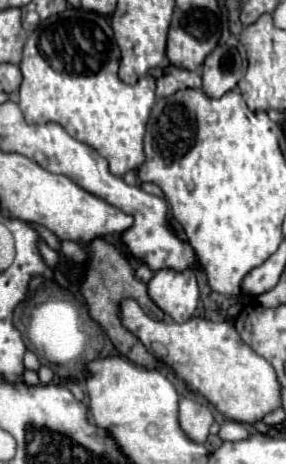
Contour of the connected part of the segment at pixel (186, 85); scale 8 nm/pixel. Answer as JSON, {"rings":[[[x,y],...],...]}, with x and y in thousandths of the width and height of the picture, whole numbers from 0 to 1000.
{"rings":[[[594,140],[573,162],[545,175],[545,205],[552,209],[587,209],[608,205],[629,192],[678,192],[678,188],[706,188],[706,170],[692,157],[678,153],[650,153],[650,149],[622,149],[608,140]]]}

